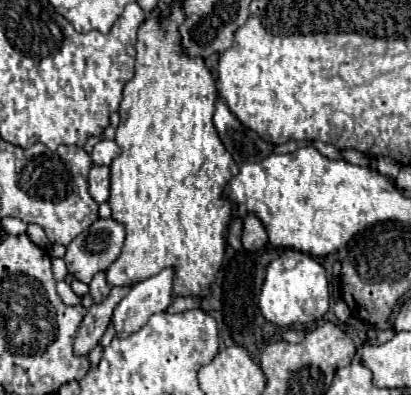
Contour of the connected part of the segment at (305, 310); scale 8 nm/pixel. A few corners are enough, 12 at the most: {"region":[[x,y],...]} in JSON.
{"region":[[286,249],[268,265],[260,313],[312,327],[328,311],[326,271]]}

